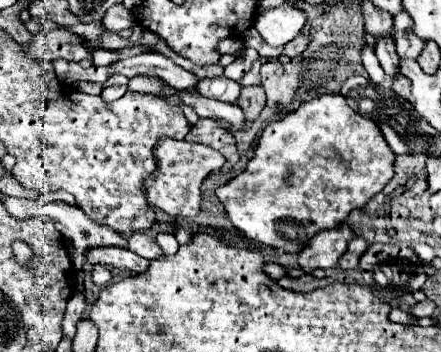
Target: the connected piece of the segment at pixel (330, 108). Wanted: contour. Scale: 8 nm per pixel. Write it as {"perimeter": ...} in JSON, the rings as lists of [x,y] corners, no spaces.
{"perimeter":[[[341,94],[319,96],[301,104],[281,120],[271,122],[255,144],[245,172],[219,186],[215,194],[241,234],[283,252],[299,254],[317,232],[339,228],[351,210],[363,208],[369,198],[381,192],[393,178],[393,162],[395,154],[373,120],[357,114]]]}

